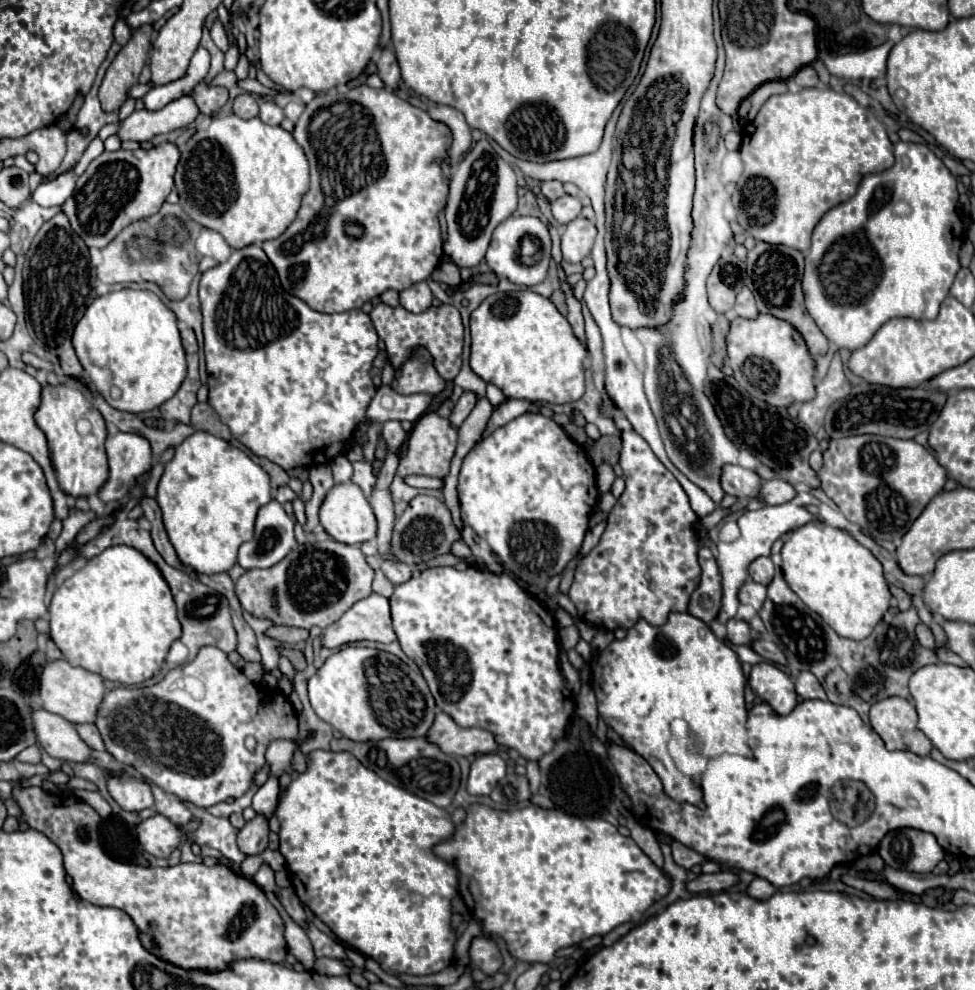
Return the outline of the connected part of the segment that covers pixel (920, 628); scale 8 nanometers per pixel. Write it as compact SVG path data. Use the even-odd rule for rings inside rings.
M919 623L919 625L915 627L915 633L917 633L917 639L919 639L919 643L921 643L923 647L929 647L929 649L935 647L935 637L933 637L931 629L929 629L925 623Z

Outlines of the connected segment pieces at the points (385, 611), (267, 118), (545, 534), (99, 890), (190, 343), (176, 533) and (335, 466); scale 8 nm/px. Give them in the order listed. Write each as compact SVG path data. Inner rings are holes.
M371 593L369 597L357 601L337 623L323 631L321 643L325 647L341 647L353 641L395 641L395 631L391 625L389 603L385 597Z
M261 101L261 113L259 113L259 119L265 121L267 125L279 125L283 121L283 109L277 107L275 103L271 101Z
M541 413L515 417L481 439L463 459L457 493L465 523L489 543L491 551L517 579L535 587L545 587L545 583L563 573L567 563L579 553L583 537L589 529L589 515L599 499L595 469L587 459L585 449L569 439L561 425Z
M15 787L13 799L23 809L21 821L27 821L29 827L45 833L61 849L65 869L67 875L73 877L75 891L93 905L115 907L125 911L133 919L143 947L157 959L177 965L181 969L197 971L229 969L233 961L239 959L263 959L271 963L285 961L287 947L283 937L283 919L277 909L269 903L265 891L247 877L237 875L225 865L207 867L203 863L179 863L173 867L141 867L133 863L119 863L103 853L97 839L101 817L85 801L67 795L51 795L45 793L41 787Z
M181 323L179 331L181 331L181 339L183 339L183 347L185 347L185 351L187 351L187 353L195 353L195 351L197 351L197 341L195 341L195 333L193 333L193 329L189 329L189 327L185 327L185 325Z
M195 431L175 447L175 455L165 465L165 471L159 479L155 499L161 507L165 531L179 561L185 567L193 567L199 575L215 575L229 571L237 563L237 549L245 541L253 539L257 511L271 501L271 481L269 475L241 449L231 447L225 439L219 439L211 433Z
M339 455L337 459L333 459L331 469L333 469L335 483L347 483L351 479L351 475L353 475L353 465L347 461L345 455Z

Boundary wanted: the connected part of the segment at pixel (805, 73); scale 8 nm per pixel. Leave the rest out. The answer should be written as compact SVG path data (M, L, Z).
M811 65L799 69L795 75L793 75L793 81L799 85L799 87L815 87L819 83L819 77L815 73L815 69Z

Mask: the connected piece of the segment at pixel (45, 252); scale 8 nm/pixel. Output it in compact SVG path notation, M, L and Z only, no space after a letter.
M61 211L39 229L31 249L27 251L27 261L23 267L23 295L27 309L25 319L33 341L59 357L57 363L61 366L61 372L56 375L73 377L85 383L89 389L91 385L85 381L83 367L71 345L71 333L85 309L91 305L91 297L95 297L93 289L95 281L89 267L89 249L83 239L73 233L67 215Z

